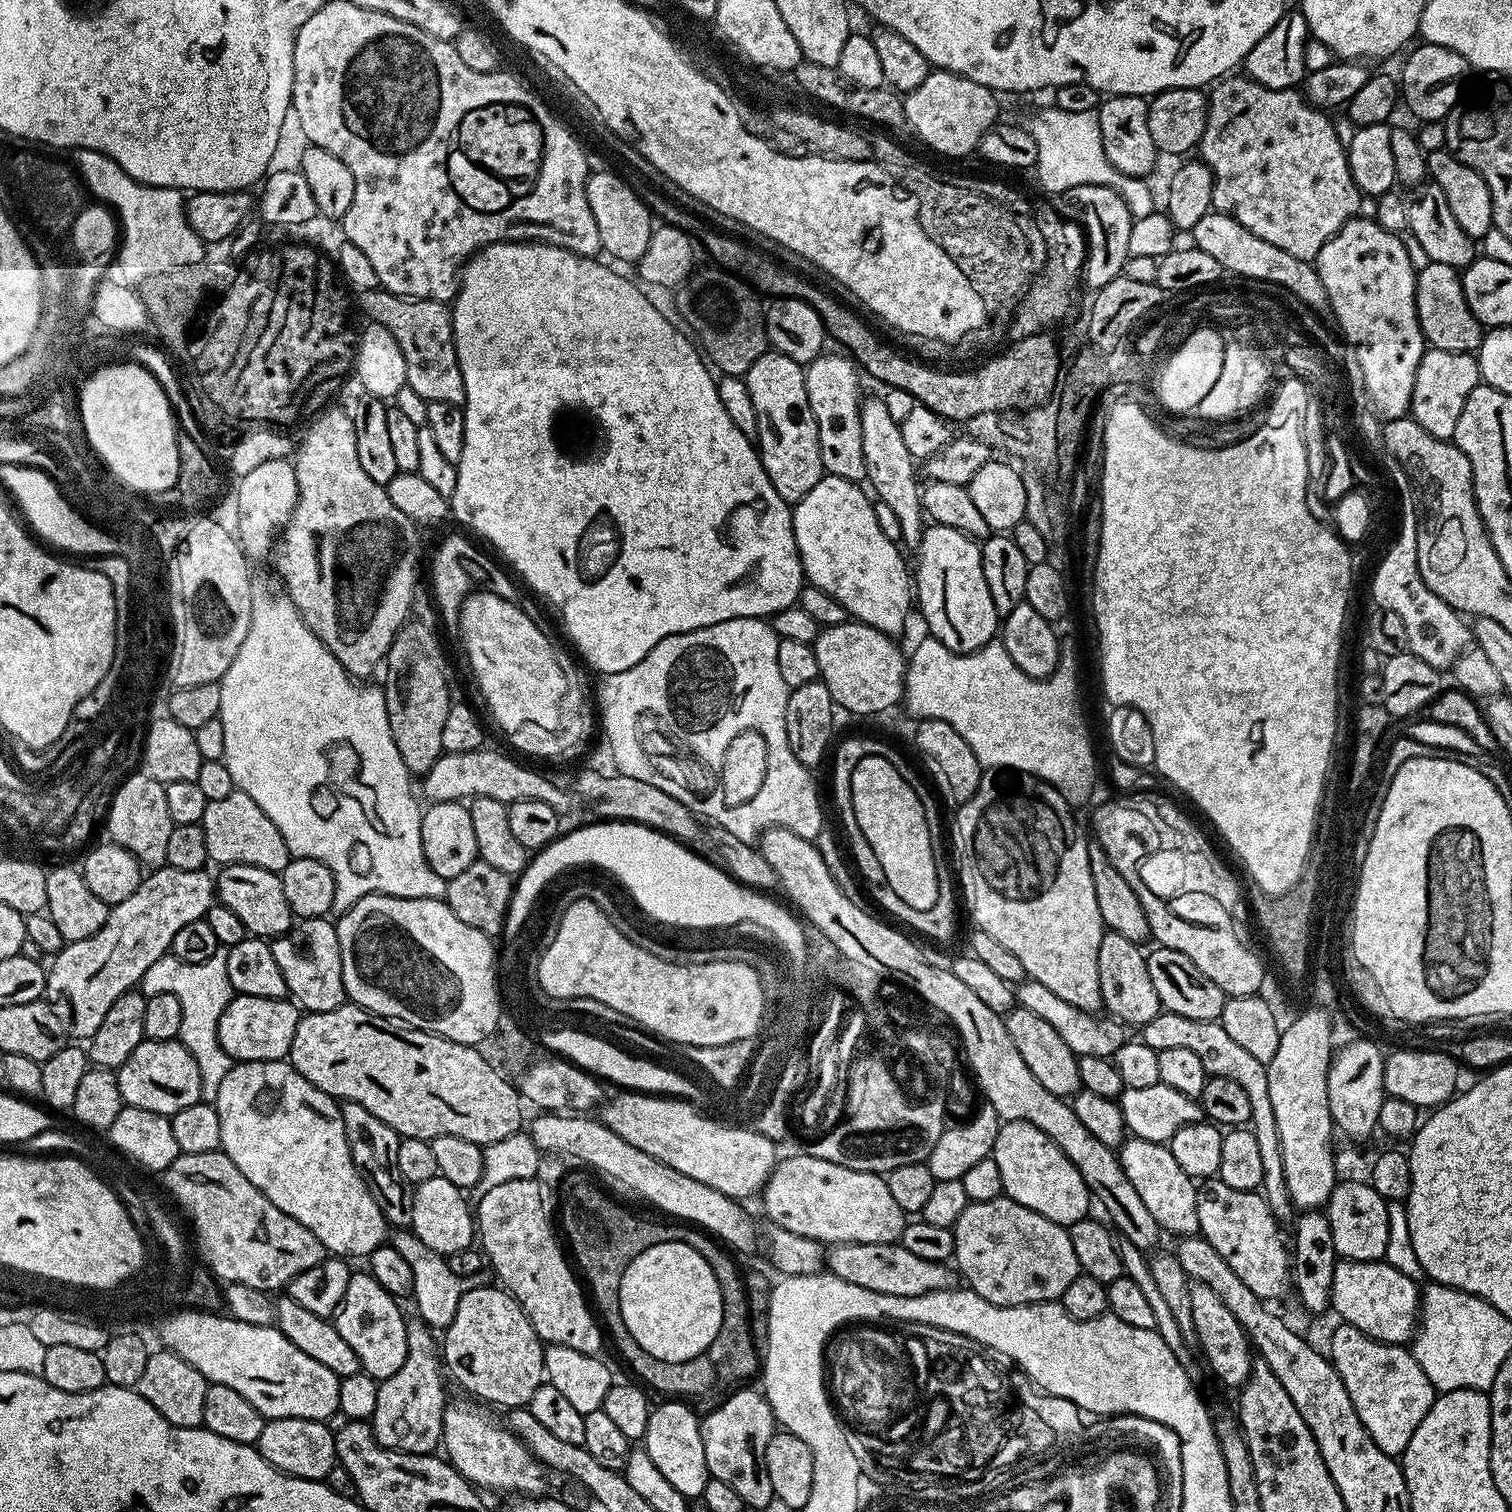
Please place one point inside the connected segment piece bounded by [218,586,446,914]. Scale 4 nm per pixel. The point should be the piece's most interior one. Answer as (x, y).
(310, 744)

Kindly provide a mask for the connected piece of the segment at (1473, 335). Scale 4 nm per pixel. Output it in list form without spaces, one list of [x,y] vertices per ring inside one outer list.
[[[1431,262],[1425,265],[1425,268],[1421,267],[1416,273],[1416,313],[1425,341],[1438,350],[1475,353],[1480,343],[1484,341],[1485,329],[1478,322],[1478,318],[1474,318],[1470,306],[1466,306],[1466,294],[1462,294],[1462,282],[1460,281],[1461,273],[1450,266]]]

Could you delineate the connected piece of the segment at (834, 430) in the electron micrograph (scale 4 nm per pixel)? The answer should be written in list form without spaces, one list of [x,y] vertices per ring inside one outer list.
[[[821,354],[807,365],[804,373],[810,410],[818,426],[818,446],[825,473],[853,482],[866,477],[866,458],[862,454],[862,426],[860,422],[860,376],[857,365],[847,355]]]

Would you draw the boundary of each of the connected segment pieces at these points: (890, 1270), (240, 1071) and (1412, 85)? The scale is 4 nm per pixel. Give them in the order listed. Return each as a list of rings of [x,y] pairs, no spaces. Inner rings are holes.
[[[899,1242],[894,1244],[834,1244],[826,1252],[826,1268],[831,1275],[850,1282],[850,1286],[862,1286],[878,1294],[917,1296],[953,1287],[953,1269],[947,1263],[926,1262],[910,1254]]]
[[[287,1059],[246,1060],[233,1063],[226,1078],[222,1079],[222,1086],[218,1087],[215,1106],[218,1122],[222,1122],[220,1148],[228,1155],[230,1162],[234,1162],[234,1166],[238,1166],[238,1170],[242,1170],[242,1174],[246,1174],[246,1178],[250,1178],[250,1182],[254,1182],[254,1186],[258,1186],[258,1190],[262,1190],[262,1194],[266,1194],[266,1198],[270,1198],[270,1202],[274,1202],[274,1206],[278,1206],[278,1210],[282,1210],[282,1214],[290,1214],[290,1218],[294,1218],[294,1222],[302,1222],[302,1226],[306,1226],[306,1230],[310,1230],[310,1234],[314,1234],[314,1238],[318,1238],[318,1242],[322,1242],[324,1249],[344,1258],[353,1258],[352,1256],[367,1258],[372,1255],[374,1249],[385,1247],[387,1240],[384,1239],[387,1238],[388,1232],[390,1233],[390,1225],[382,1214],[382,1210],[378,1210],[378,1202],[374,1202],[370,1190],[364,1185],[360,1171],[350,1158],[350,1146],[346,1142],[346,1126],[342,1126],[340,1104],[333,1097],[318,1090],[318,1086],[314,1086],[306,1078],[302,1078],[302,1074],[298,1074],[298,1070],[293,1068]]]
[[[1423,42],[1417,45],[1416,49],[1413,47],[1407,53],[1408,61],[1405,62],[1404,69],[1398,72],[1398,88],[1402,93],[1403,103],[1404,100],[1408,103],[1407,111],[1421,122],[1443,121],[1448,113],[1461,103],[1465,95],[1464,79],[1467,78],[1468,72],[1470,73],[1470,65],[1466,58],[1462,58],[1462,54],[1446,46],[1434,46]]]

